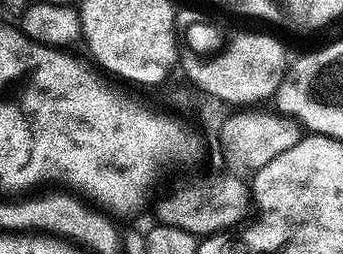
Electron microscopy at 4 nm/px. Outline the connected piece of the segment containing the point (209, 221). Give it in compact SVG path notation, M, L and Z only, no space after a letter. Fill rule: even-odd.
M229 176L233 177L213 177L210 181L197 181L194 185L185 185L175 190L162 201L156 220L162 225L183 227L183 231L198 235L224 233L232 230L232 225L240 226L251 213L251 189L246 182L244 185L237 178L240 176Z

